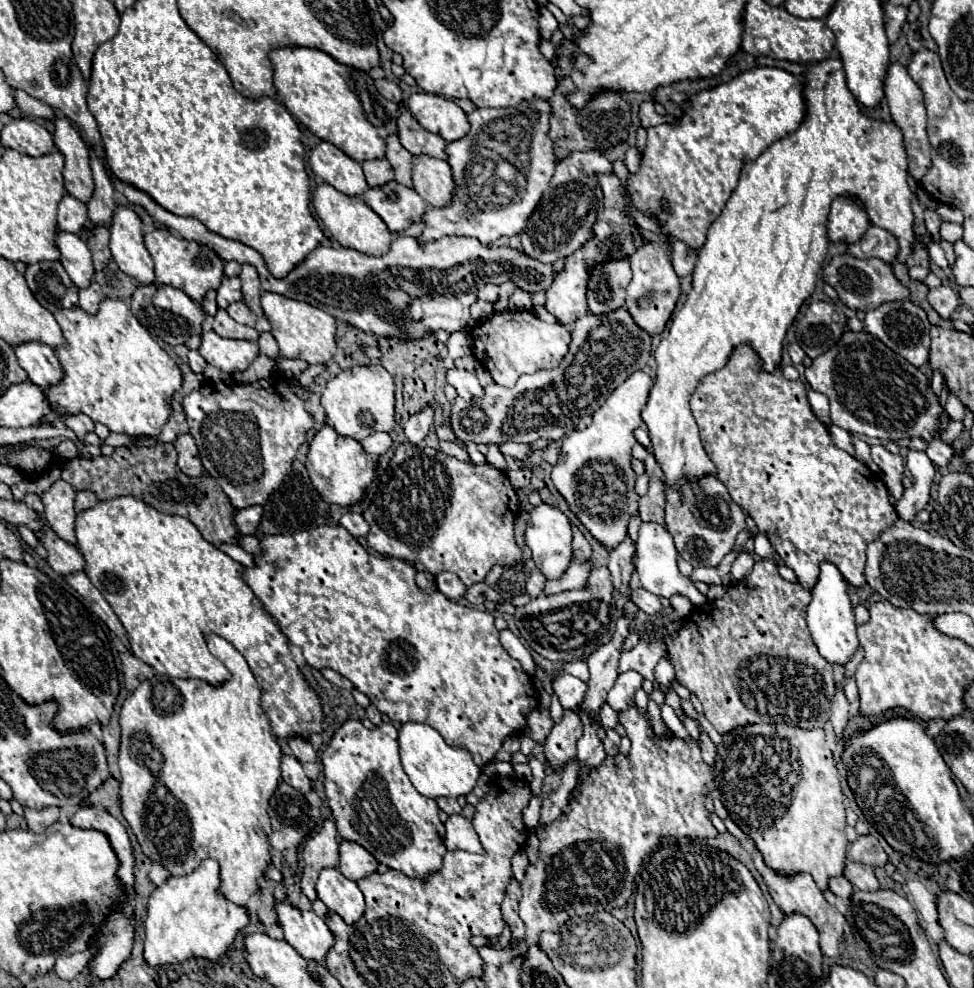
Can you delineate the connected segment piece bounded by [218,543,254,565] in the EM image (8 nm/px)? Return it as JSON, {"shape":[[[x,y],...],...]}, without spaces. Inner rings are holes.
{"shape":[[[220,543],[218,545],[218,549],[222,551],[222,553],[226,553],[226,555],[230,555],[234,561],[238,561],[238,563],[252,563],[252,555],[250,553],[246,553],[244,549],[240,549],[238,545],[232,545],[232,543]]]}

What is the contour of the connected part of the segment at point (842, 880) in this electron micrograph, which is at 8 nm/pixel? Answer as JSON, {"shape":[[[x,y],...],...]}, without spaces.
{"shape":[[[838,875],[838,877],[832,877],[832,879],[830,879],[828,887],[830,887],[830,891],[832,891],[836,897],[848,899],[848,897],[850,897],[850,887],[852,887],[852,883],[850,883],[844,875]]]}

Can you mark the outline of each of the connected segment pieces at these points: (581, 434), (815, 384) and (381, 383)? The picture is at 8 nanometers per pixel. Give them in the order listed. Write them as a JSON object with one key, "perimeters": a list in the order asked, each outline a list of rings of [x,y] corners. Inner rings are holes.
{"perimeters":[[[[634,371],[614,393],[606,399],[606,403],[592,415],[592,423],[584,431],[574,431],[564,439],[562,455],[552,471],[552,481],[556,489],[564,495],[570,509],[578,515],[578,519],[586,525],[586,529],[608,549],[620,543],[626,535],[628,519],[638,511],[638,495],[634,493],[636,475],[630,467],[630,449],[634,447],[634,429],[642,427],[644,421],[640,417],[642,409],[648,401],[648,391],[652,387],[652,377],[644,371]],[[592,463],[612,463],[618,471],[604,471],[602,483],[598,485],[580,485],[582,469]],[[612,489],[616,493],[612,493]]],[[[844,331],[836,345],[838,351],[826,351],[816,357],[804,373],[810,387],[830,399],[832,425],[852,435],[868,435],[886,441],[920,437],[926,441],[930,461],[938,467],[946,467],[958,451],[952,443],[942,445],[938,439],[944,407],[940,397],[932,391],[928,377],[866,331]]],[[[382,365],[342,371],[328,381],[320,403],[326,411],[326,423],[332,425],[338,435],[356,441],[362,441],[376,431],[392,431],[394,427],[394,379]]]]}

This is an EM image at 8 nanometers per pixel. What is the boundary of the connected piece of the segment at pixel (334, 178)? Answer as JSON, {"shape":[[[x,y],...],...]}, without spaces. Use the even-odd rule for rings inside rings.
{"shape":[[[320,141],[312,149],[310,167],[314,175],[346,195],[362,195],[368,189],[362,165],[328,141]]]}

